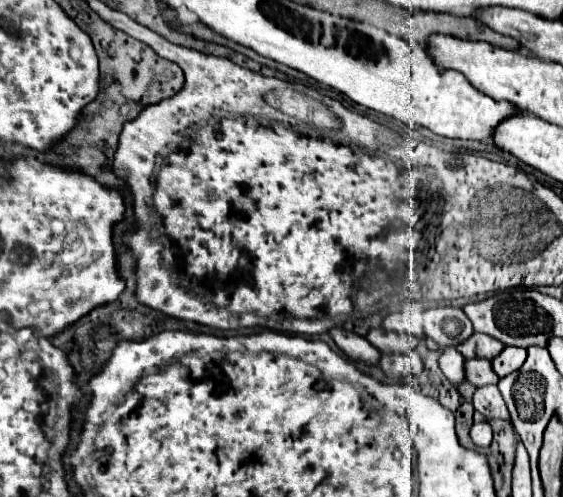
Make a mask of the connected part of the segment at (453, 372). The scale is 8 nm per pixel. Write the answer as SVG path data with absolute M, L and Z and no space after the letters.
M446 347L438 359L440 363L440 369L442 373L454 383L454 385L460 385L464 381L464 375L462 375L462 363L464 363L464 357L454 349L454 347Z

